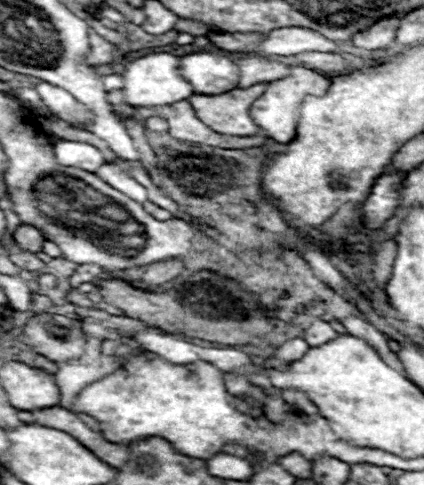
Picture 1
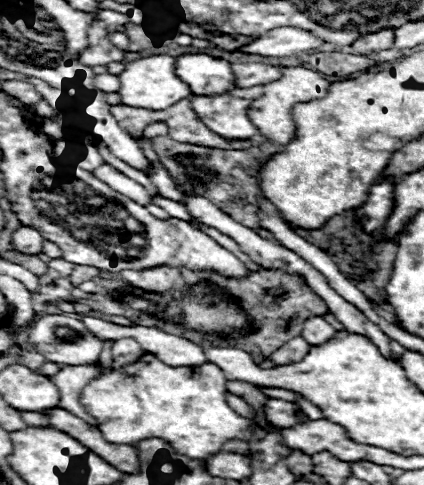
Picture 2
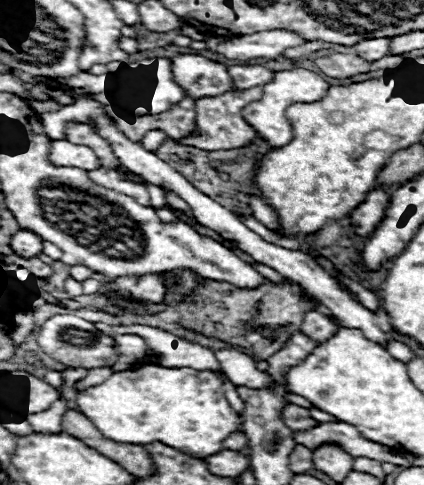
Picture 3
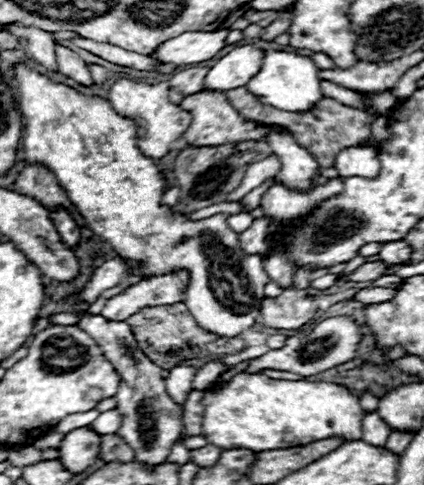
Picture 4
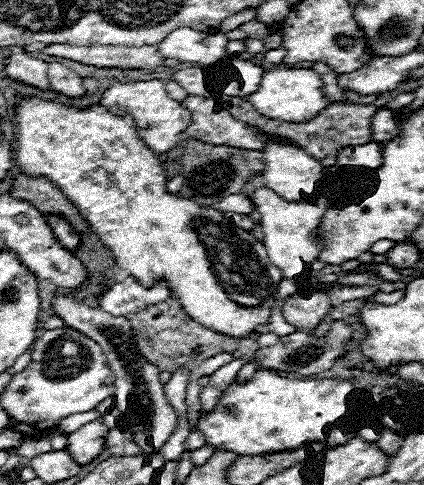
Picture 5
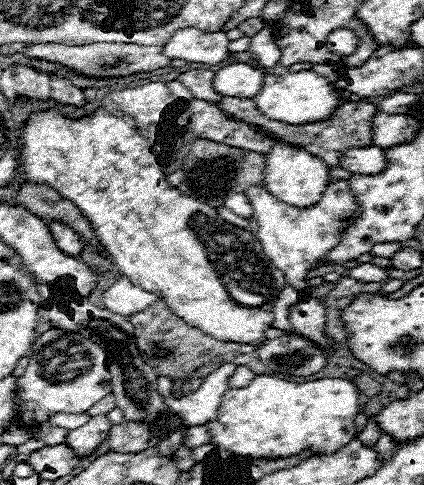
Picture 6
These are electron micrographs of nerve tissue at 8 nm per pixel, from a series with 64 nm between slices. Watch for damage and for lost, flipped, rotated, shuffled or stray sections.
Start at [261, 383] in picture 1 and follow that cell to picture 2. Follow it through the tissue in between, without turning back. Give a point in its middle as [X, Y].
[273, 393]

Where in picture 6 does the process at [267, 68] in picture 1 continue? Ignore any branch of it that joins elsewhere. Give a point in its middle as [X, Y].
[199, 82]

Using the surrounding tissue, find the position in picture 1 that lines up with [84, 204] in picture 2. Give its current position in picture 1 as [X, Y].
[84, 204]

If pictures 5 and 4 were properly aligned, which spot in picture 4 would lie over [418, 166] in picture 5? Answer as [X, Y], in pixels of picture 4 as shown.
[416, 177]

